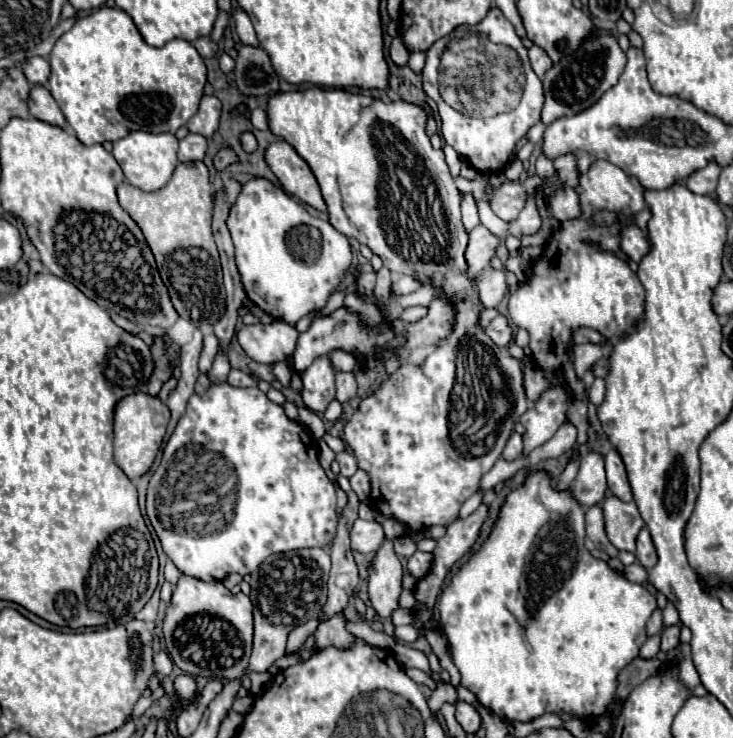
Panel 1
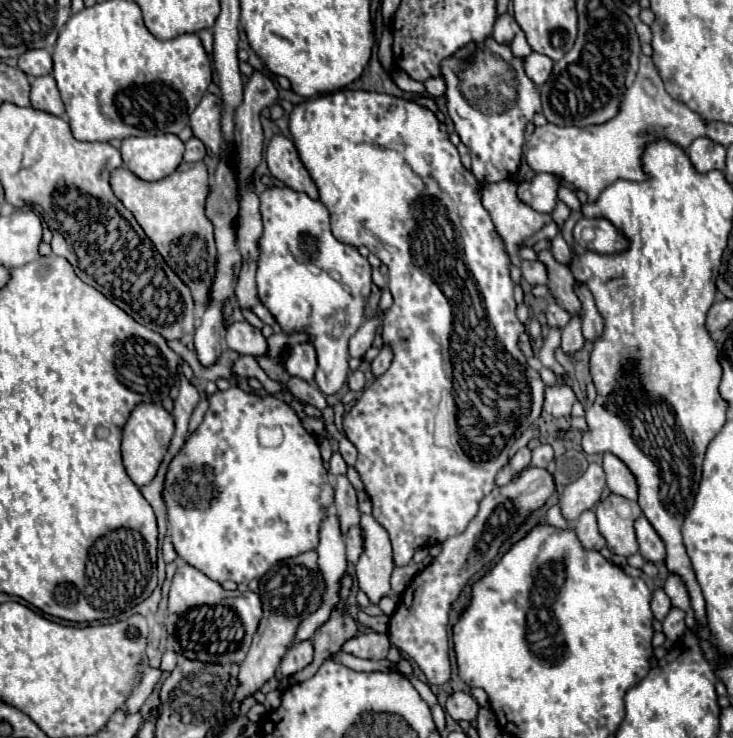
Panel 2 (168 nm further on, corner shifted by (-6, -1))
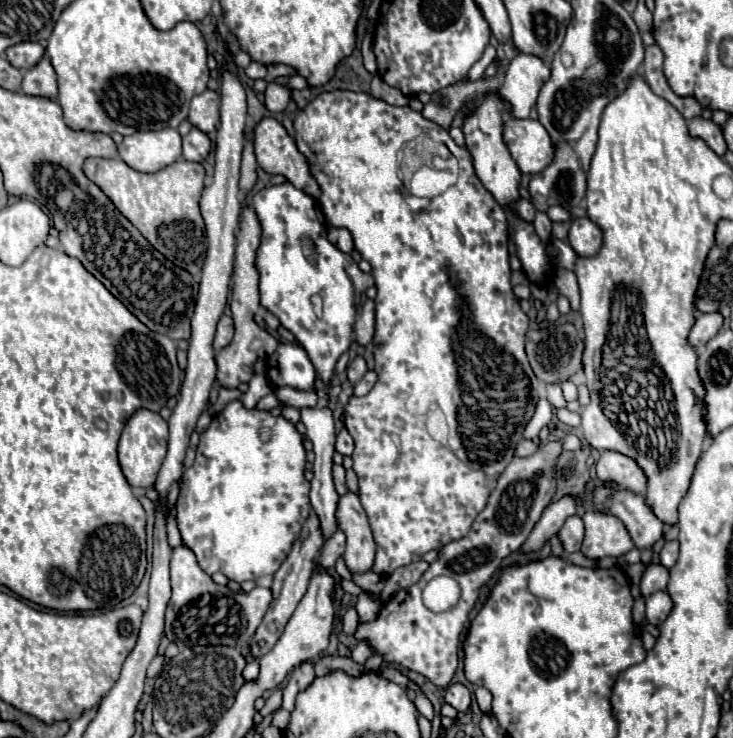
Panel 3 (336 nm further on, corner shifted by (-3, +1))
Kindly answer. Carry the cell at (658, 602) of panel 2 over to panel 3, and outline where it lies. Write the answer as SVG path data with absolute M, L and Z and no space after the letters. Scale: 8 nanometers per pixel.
M650 564L650 566L646 568L646 572L644 572L644 576L642 576L642 582L640 582L640 592L642 592L642 596L648 598L648 596L652 596L654 592L666 590L668 578L670 578L670 574L668 574L666 568L662 568L660 564Z

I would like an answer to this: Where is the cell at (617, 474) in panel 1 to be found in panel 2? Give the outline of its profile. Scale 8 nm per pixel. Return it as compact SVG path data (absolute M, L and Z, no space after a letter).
M607 452L603 454L603 470L605 470L607 486L613 494L619 494L627 500L637 500L637 494L639 494L637 480L633 472L625 466L625 462L621 462L617 456Z

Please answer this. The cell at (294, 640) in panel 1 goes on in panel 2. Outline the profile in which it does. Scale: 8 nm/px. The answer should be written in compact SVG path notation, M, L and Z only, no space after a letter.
M309 640L295 644L293 648L287 650L285 658L281 660L281 674L283 676L293 676L299 670L303 670L307 664L313 660L313 644Z

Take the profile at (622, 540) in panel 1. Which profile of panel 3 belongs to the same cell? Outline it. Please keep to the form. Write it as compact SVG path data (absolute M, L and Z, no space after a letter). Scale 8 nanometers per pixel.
M588 510L584 516L586 538L582 542L582 552L588 558L604 558L604 556L622 556L634 548L626 526L612 514Z

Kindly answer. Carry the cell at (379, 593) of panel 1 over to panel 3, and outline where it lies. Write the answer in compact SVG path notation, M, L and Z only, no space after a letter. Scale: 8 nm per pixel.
M348 492L338 502L338 526L346 534L344 562L352 574L370 572L376 560L376 540L368 524L368 516L356 494Z

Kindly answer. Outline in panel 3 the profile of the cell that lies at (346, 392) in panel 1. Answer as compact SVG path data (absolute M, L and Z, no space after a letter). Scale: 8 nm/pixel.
M354 358L350 364L348 364L348 380L352 382L352 384L356 384L362 376L364 376L364 372L366 372L368 368L366 368L366 362L364 362L364 358Z

